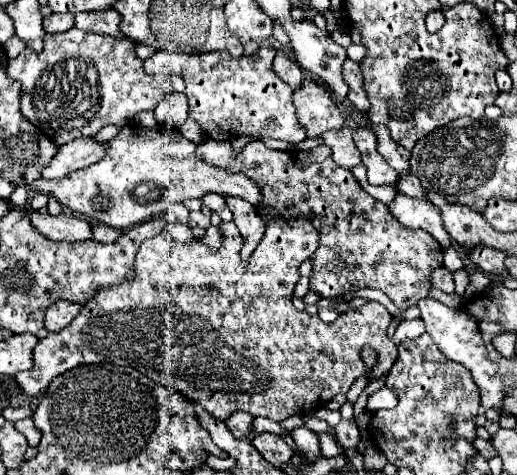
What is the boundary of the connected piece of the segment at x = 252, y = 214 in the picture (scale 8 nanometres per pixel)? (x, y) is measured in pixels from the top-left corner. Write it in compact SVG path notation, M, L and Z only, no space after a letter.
M228 197L226 199L230 211L234 213L234 223L244 239L244 247L242 247L242 257L248 259L254 249L258 247L258 243L264 237L264 227L266 227L266 219L258 213L258 209L254 205L250 205L244 199L238 197Z

